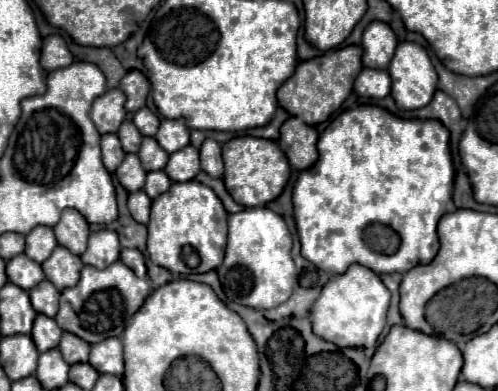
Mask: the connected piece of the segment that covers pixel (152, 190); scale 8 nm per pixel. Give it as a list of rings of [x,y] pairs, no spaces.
[[[157,170],[157,172],[147,174],[147,182],[145,182],[145,188],[143,188],[143,190],[145,190],[145,194],[153,200],[153,198],[157,198],[159,194],[167,192],[169,186],[171,186],[171,180],[167,178],[167,174],[163,174],[163,170]]]

